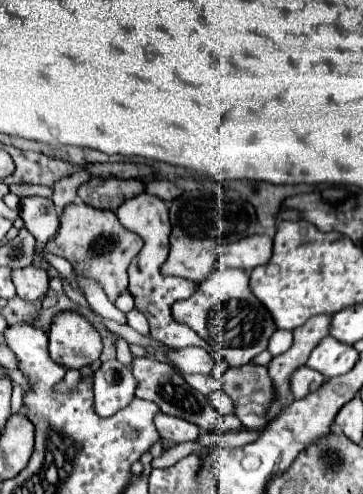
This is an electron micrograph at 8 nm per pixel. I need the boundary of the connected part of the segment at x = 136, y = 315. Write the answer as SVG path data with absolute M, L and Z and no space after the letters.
M132 309L132 311L128 313L128 325L134 327L134 329L136 329L138 333L142 333L144 337L150 337L150 325L148 325L146 317L144 317L138 309Z

